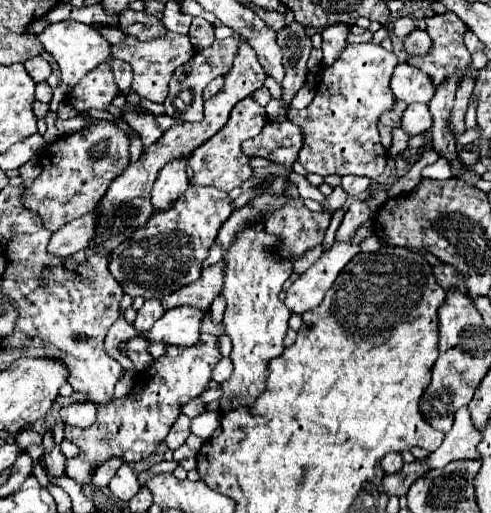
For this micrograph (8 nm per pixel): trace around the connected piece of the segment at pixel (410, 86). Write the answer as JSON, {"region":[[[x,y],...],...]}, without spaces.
{"region":[[[399,63],[391,77],[391,91],[395,101],[405,103],[429,103],[435,95],[431,79],[417,67]]]}

